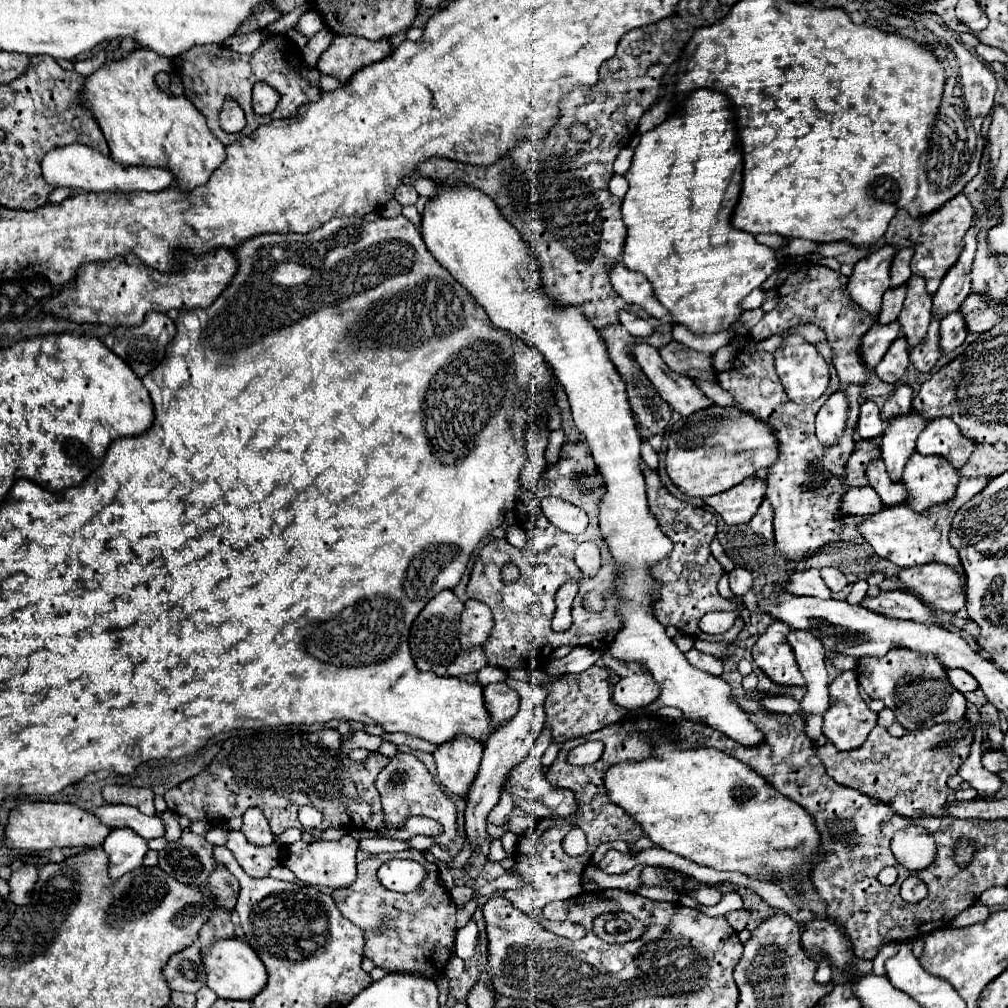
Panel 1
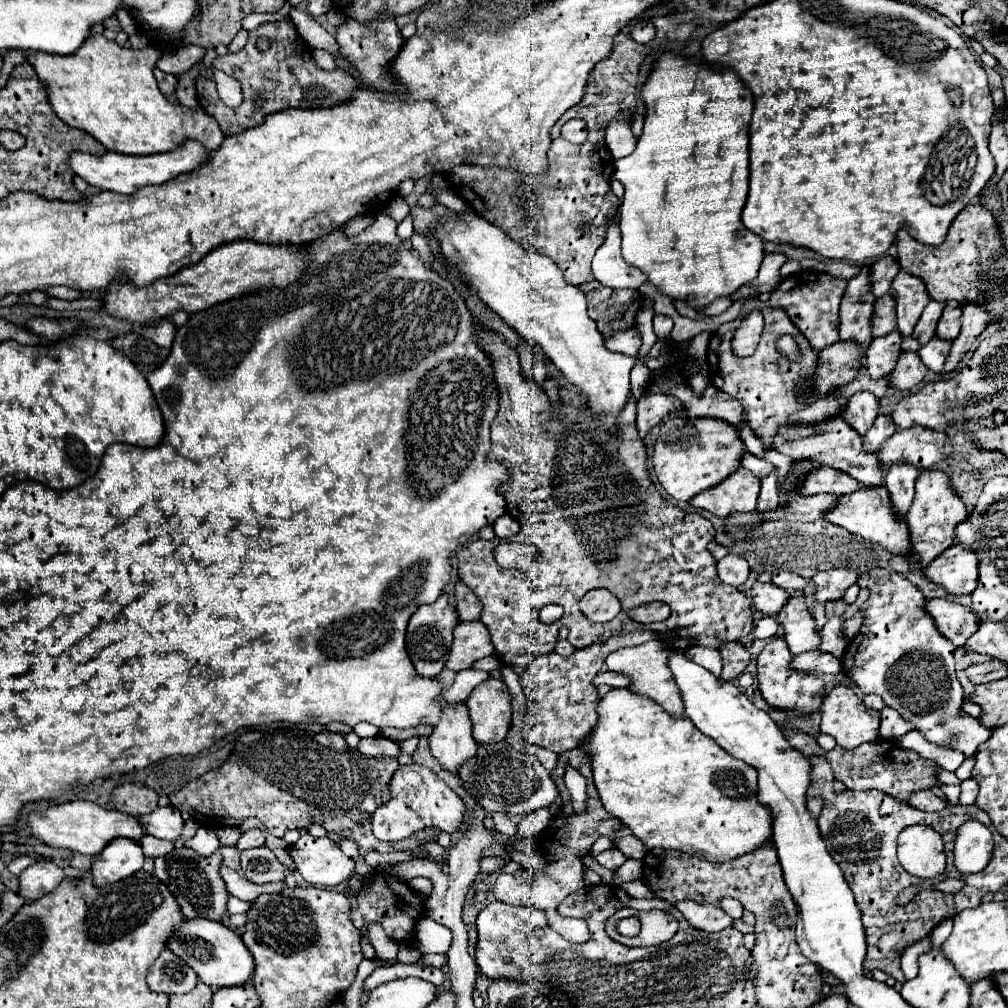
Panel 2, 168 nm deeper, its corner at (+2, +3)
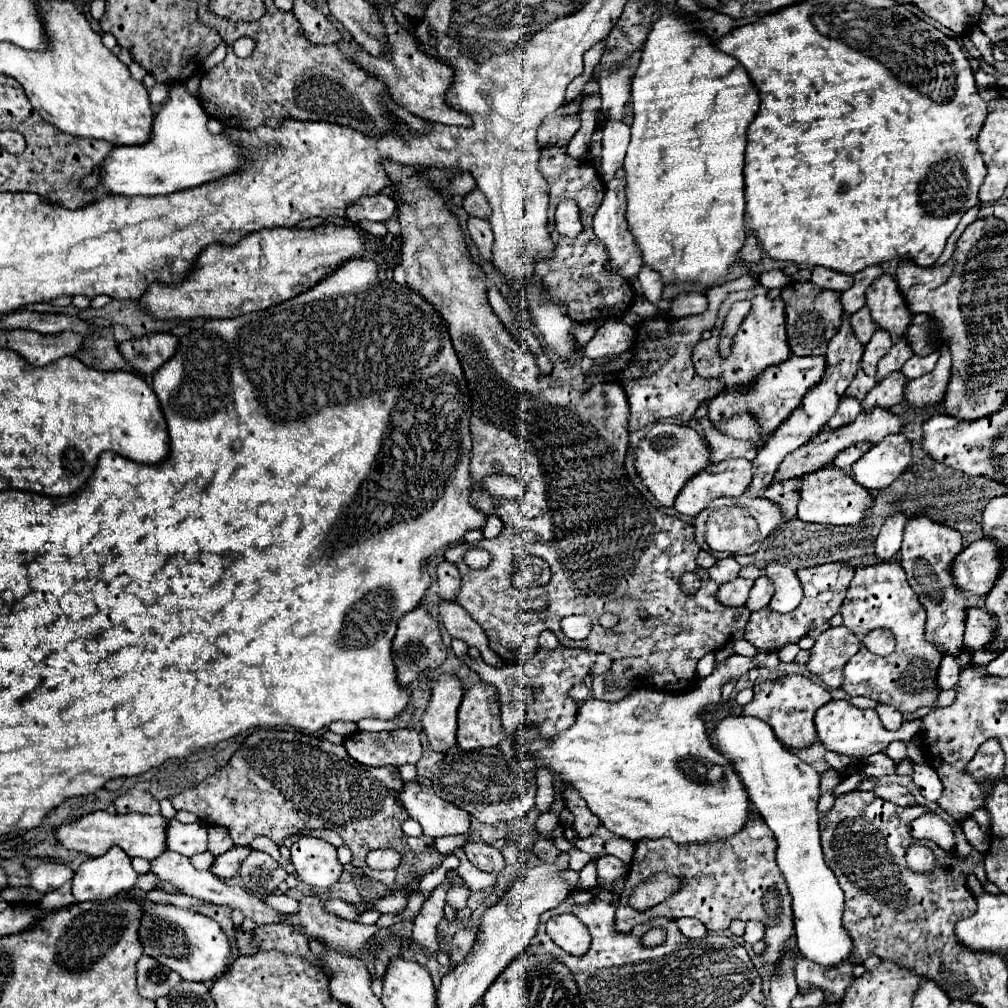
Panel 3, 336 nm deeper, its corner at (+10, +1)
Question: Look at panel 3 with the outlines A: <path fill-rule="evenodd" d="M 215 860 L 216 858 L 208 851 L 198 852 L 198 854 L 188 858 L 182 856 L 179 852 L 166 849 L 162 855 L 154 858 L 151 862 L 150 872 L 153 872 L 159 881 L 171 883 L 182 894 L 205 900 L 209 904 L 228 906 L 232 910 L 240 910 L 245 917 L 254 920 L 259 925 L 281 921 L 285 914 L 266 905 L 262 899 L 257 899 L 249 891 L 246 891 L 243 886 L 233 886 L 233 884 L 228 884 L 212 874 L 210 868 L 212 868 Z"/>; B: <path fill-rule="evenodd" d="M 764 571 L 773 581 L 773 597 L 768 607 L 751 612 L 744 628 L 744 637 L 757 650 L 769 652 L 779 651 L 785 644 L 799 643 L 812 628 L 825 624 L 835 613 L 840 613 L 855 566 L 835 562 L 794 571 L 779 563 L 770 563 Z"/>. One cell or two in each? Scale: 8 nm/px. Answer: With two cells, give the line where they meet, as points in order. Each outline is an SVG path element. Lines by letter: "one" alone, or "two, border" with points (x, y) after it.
A: two, border (189, 858), (190, 863), (194, 867), (209, 870)
B: two, border (796, 571), (803, 591), (800, 602), (787, 612), (776, 612), (767, 607)

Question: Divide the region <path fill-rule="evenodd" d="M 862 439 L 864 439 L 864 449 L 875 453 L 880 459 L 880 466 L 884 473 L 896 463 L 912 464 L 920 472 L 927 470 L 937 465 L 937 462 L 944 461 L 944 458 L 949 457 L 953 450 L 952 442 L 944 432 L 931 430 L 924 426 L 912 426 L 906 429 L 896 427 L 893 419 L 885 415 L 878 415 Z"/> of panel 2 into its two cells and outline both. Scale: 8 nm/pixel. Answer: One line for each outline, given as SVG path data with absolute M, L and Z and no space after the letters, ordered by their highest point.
M878 415L873 421L873 425L867 430L867 433L862 436L864 439L864 449L872 453L877 451L877 448L895 433L896 426L889 416Z
M912 426L906 429L896 427L895 433L874 453L880 459L884 473L896 463L912 464L921 472L944 461L952 450L952 442L944 432Z

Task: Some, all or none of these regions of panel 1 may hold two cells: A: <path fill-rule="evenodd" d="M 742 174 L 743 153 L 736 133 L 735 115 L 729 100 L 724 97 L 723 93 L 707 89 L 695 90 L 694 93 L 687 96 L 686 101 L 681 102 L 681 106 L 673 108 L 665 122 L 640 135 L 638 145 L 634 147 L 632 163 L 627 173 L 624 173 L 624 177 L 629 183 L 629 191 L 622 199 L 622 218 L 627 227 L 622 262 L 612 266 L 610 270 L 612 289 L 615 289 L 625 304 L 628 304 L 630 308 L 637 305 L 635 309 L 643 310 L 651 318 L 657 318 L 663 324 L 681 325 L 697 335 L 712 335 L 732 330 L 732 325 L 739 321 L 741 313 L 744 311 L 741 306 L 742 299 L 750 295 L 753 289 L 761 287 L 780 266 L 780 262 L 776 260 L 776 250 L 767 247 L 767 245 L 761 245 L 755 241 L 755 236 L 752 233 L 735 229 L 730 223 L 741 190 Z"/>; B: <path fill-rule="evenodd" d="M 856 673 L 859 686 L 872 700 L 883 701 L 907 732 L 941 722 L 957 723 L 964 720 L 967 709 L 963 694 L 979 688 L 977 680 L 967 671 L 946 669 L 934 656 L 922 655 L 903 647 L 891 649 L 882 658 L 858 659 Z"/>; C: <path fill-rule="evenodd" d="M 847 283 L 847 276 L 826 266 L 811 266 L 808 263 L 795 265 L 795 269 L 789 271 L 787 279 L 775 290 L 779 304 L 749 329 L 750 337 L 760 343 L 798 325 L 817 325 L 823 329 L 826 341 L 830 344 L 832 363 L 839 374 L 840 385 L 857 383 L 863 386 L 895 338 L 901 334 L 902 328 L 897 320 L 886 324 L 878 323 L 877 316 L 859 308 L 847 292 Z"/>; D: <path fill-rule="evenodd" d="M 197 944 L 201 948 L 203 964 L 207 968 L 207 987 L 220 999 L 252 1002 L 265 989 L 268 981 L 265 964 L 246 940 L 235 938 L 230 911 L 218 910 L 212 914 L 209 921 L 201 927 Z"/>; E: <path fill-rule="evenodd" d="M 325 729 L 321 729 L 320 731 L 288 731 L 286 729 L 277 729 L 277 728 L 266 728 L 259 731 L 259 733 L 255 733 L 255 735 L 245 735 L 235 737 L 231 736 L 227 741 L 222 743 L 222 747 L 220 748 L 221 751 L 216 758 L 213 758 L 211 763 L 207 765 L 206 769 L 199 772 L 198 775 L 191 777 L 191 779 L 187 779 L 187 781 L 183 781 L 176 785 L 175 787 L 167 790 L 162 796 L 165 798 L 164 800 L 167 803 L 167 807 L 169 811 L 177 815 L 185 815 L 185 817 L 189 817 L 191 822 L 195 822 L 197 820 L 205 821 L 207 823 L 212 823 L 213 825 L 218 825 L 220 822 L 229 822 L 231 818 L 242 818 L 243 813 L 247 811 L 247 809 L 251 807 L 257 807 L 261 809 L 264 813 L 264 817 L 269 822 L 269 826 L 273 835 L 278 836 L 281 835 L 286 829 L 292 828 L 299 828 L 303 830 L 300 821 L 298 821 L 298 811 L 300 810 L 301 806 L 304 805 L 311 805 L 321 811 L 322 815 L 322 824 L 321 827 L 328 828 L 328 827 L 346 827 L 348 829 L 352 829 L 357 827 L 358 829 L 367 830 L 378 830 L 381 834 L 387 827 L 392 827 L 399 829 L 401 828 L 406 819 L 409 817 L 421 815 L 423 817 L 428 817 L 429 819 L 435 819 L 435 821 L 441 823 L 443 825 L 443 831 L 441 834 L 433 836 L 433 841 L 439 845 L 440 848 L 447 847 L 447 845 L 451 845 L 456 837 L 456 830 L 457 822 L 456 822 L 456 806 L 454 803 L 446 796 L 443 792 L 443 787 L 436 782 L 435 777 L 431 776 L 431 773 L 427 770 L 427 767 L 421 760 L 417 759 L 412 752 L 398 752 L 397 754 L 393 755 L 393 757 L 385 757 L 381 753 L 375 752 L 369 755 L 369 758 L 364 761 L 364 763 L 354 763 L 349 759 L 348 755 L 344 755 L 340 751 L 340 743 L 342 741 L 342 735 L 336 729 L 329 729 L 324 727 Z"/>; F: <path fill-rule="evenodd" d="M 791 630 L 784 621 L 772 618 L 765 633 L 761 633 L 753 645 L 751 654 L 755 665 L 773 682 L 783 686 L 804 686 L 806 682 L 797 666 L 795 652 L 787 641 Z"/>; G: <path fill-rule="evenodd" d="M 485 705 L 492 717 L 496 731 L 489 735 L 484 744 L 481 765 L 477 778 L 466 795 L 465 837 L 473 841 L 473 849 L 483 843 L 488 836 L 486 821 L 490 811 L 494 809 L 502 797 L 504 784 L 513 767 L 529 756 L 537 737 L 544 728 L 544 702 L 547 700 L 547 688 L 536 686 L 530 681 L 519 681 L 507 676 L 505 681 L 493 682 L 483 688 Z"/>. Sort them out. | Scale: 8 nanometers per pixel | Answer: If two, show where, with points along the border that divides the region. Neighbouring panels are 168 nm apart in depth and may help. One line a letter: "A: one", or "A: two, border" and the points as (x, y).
A: two, border (621, 263), (631, 270), (640, 272), (648, 280), (655, 298), (669, 313), (673, 322)
B: two, border (946, 669), (945, 674), (948, 681), (962, 694)
C: two, border (877, 322), (866, 331), (861, 339), (860, 346), (862, 360), (872, 371)
D: two, border (234, 938), (220, 938), (206, 951), (202, 952)
E: two, border (388, 758), (374, 783), (380, 797), (383, 818), (388, 826)
F: one
G: two, border (505, 681), (517, 693), (519, 704), (515, 714), (496, 728)

